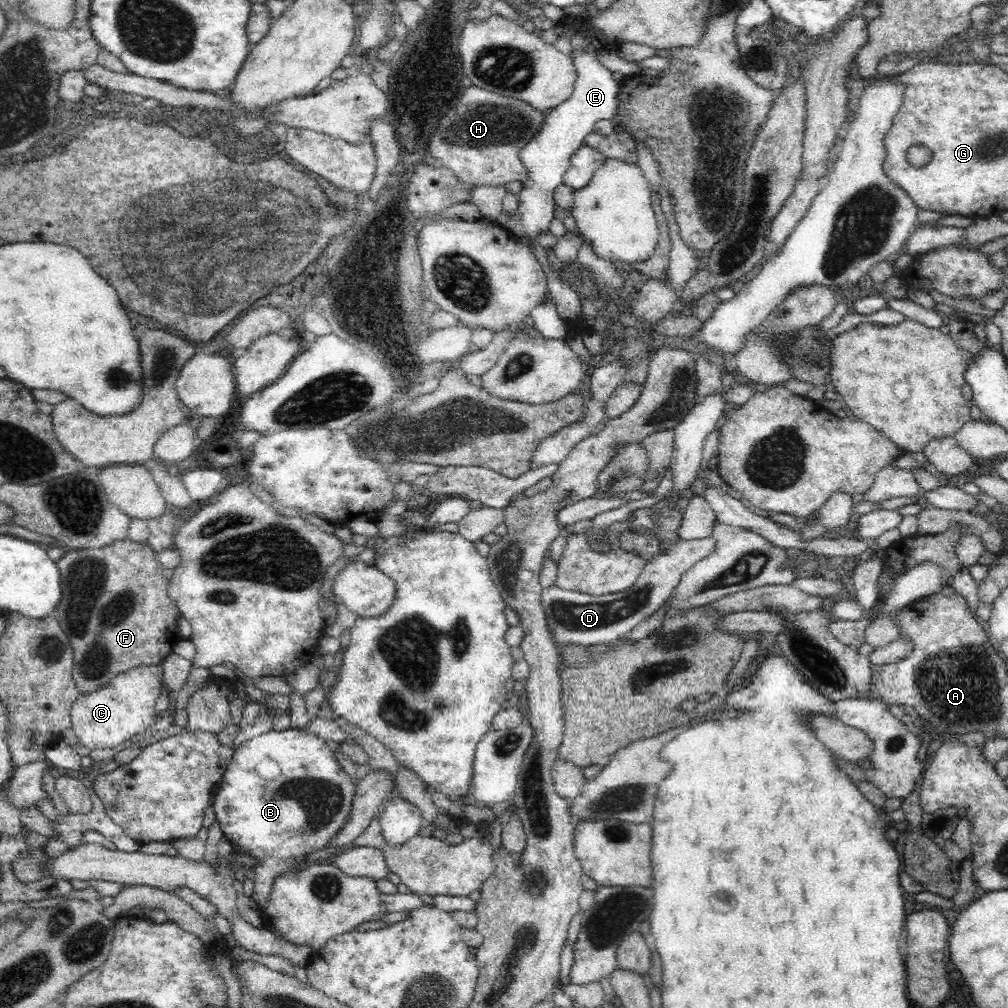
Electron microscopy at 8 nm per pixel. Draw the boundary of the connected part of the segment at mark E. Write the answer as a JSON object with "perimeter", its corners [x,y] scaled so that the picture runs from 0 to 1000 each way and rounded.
{"perimeter":[[[583,33],[589,38],[587,46],[589,50],[573,52],[569,50],[568,64],[572,72],[570,87],[558,103],[550,106],[550,109],[541,117],[537,130],[522,143],[522,147],[516,151],[516,160],[523,170],[525,178],[519,183],[515,193],[514,208],[512,214],[502,215],[500,211],[492,218],[492,221],[501,226],[508,235],[524,243],[526,234],[534,234],[534,230],[545,228],[546,218],[550,216],[550,197],[548,196],[550,188],[559,183],[559,175],[564,166],[564,160],[567,153],[578,145],[579,139],[593,119],[608,119],[614,129],[622,131],[620,125],[620,109],[612,97],[614,89],[617,89],[616,83],[611,81],[604,71],[593,60],[591,52],[595,52],[597,46],[597,36]]]}

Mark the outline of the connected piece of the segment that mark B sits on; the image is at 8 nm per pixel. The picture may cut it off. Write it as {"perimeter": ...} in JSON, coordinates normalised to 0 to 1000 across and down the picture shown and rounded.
{"perimeter":[[[304,723],[268,725],[238,739],[215,778],[211,804],[221,827],[230,837],[248,843],[250,851],[258,855],[252,863],[254,877],[249,890],[260,902],[267,897],[272,871],[284,868],[284,865],[292,865],[290,859],[296,851],[319,843],[343,815],[352,782],[332,748],[329,736]]]}

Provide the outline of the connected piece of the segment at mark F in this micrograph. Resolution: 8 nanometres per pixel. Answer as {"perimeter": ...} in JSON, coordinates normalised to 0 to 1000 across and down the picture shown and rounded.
{"perimeter":[[[127,534],[111,541],[93,545],[69,545],[58,556],[61,591],[54,605],[62,627],[69,631],[72,645],[72,674],[79,688],[93,687],[103,683],[113,671],[129,663],[160,659],[172,648],[179,633],[178,605],[165,587],[168,574],[162,570],[163,563],[156,556],[153,545],[145,539],[132,539]]]}

